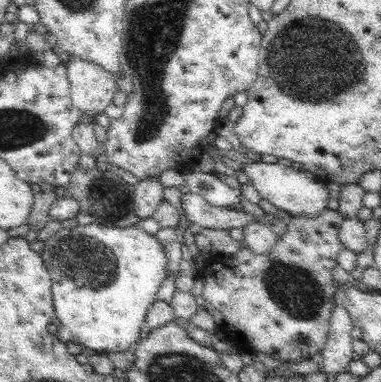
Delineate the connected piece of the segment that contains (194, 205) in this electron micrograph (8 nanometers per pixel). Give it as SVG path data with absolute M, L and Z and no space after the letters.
M188 191L180 196L179 204L183 208L183 222L197 224L203 229L229 230L246 228L249 224L262 223L271 227L280 220L274 213L264 212L257 216L247 211L234 208L216 207L209 204L202 196Z

